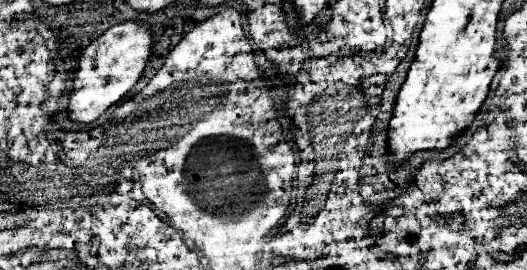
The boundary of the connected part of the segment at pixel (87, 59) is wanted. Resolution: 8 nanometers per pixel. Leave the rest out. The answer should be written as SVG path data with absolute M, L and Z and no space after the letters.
M121 22L109 28L103 36L91 42L73 72L73 90L69 94L69 104L65 108L73 122L89 124L95 122L109 106L119 102L137 80L151 54L151 30L139 22Z

